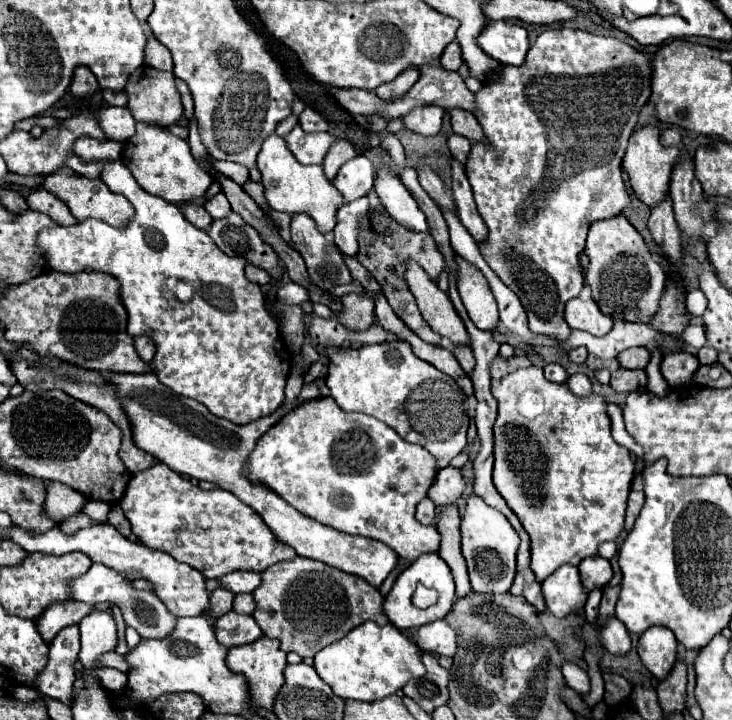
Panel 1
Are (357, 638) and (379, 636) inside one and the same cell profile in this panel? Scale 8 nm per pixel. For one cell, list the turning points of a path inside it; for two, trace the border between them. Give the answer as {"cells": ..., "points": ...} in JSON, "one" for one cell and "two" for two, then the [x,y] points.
{"cells":"one","points":[[368,639]]}

